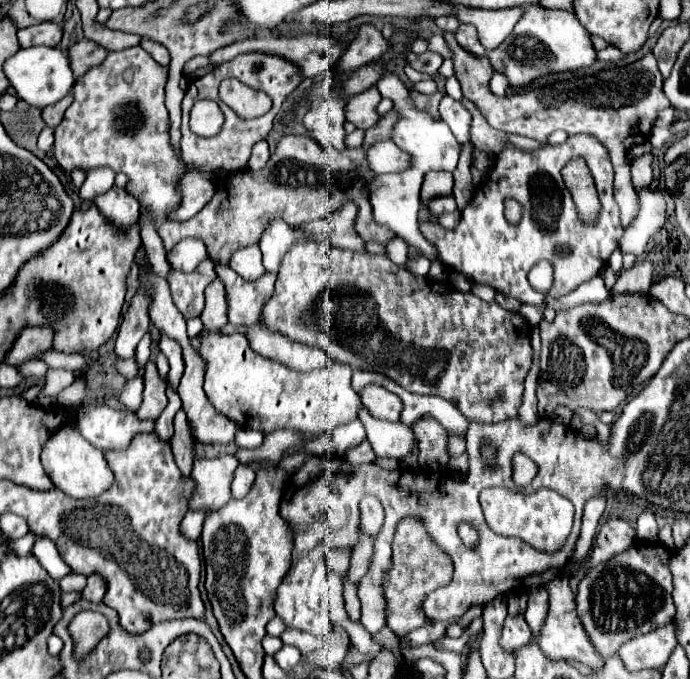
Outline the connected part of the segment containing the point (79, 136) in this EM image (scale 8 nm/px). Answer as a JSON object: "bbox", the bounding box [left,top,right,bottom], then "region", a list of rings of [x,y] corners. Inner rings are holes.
{"bbox":[53,46,191,222],"region":[[[141,46],[125,48],[119,52],[109,52],[107,60],[101,66],[95,66],[87,74],[79,76],[73,86],[73,104],[67,108],[61,124],[53,130],[55,136],[55,158],[59,166],[65,172],[71,172],[75,168],[91,170],[99,166],[109,166],[115,172],[127,174],[127,192],[139,200],[139,208],[147,208],[151,212],[151,222],[163,222],[169,218],[169,214],[179,208],[181,194],[179,194],[179,182],[181,178],[191,172],[191,166],[183,162],[179,152],[171,146],[169,136],[169,112],[165,108],[165,82],[167,82],[167,68],[157,64]],[[135,108],[137,114],[125,114],[133,116],[131,122],[119,124],[121,110]]]}

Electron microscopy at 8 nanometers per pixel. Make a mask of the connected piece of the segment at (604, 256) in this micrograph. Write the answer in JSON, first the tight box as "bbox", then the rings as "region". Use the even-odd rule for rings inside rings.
{"bbox":[419,134,623,304],"region":[[[589,134],[569,136],[569,140],[561,146],[543,146],[529,152],[507,146],[495,158],[495,164],[485,182],[477,186],[477,194],[463,210],[461,222],[455,230],[445,230],[437,222],[423,222],[419,228],[421,234],[437,246],[439,258],[447,268],[453,268],[457,272],[461,270],[473,282],[489,284],[523,304],[545,302],[545,294],[537,292],[529,284],[527,274],[539,260],[547,260],[555,268],[555,282],[549,294],[553,298],[561,298],[575,290],[581,282],[597,276],[623,236],[619,208],[613,200],[613,164],[609,158],[609,150]],[[575,154],[583,154],[583,160],[589,164],[589,172],[595,180],[595,188],[603,204],[601,222],[595,226],[585,226],[577,218],[573,198],[561,176],[563,166],[571,158],[575,158]],[[505,198],[515,198],[523,204],[525,216],[521,224],[513,226],[505,220]],[[557,246],[569,246],[571,254],[567,258],[559,258],[555,254]]]}

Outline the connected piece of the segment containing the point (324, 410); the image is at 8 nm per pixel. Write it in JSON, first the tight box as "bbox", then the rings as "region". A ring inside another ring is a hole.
{"bbox":[199,334,361,436],"region":[[[207,334],[201,340],[199,352],[205,360],[203,390],[209,402],[239,428],[263,430],[265,434],[279,428],[295,428],[307,436],[319,436],[357,418],[361,400],[351,388],[351,374],[339,374],[337,362],[319,372],[295,372],[285,364],[255,354],[245,334]]]}

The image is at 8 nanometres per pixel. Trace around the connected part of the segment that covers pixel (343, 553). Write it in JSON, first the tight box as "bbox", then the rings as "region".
{"bbox":[325,546,349,576],"region":[[[329,546],[327,554],[325,554],[325,560],[333,568],[333,572],[337,572],[341,576],[347,570],[347,566],[349,566],[349,550],[347,548]]]}

